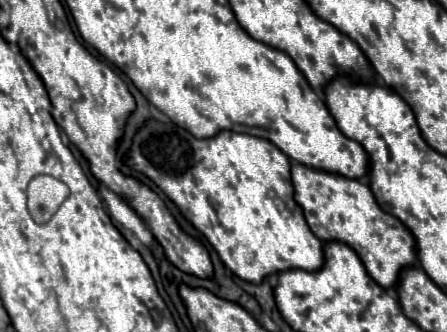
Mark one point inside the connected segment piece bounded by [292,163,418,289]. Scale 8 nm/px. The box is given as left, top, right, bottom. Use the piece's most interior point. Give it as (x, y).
(338, 209)

